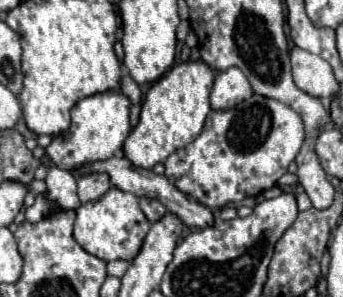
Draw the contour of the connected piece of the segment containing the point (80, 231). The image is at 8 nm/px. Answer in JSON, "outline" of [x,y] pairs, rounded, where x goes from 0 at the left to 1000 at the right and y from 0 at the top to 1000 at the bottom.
{"outline":[[[329,626],[324,640],[312,640],[312,653],[300,653],[300,667],[236,687],[236,700],[224,707],[213,795],[242,842],[306,882],[324,875],[382,882],[405,855],[434,768],[440,747],[423,734],[417,707],[405,700],[405,667],[394,653],[359,646]]]}

